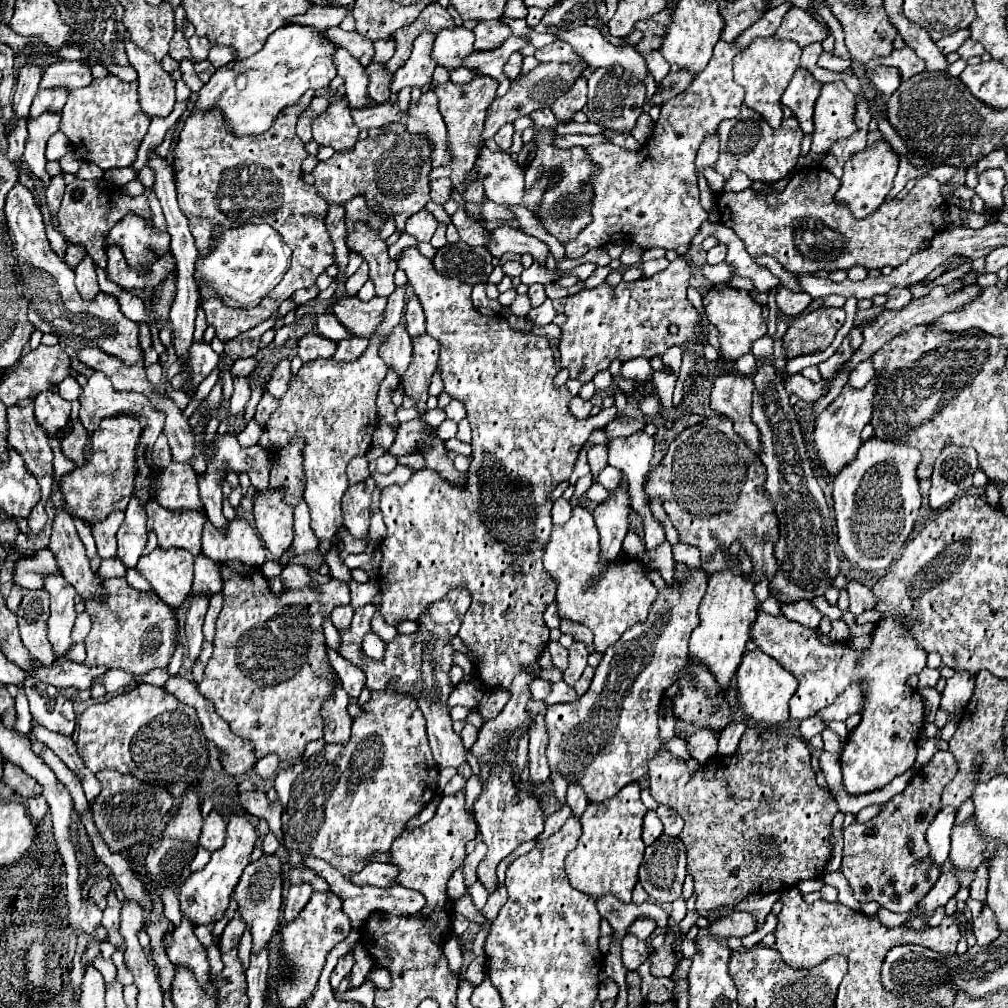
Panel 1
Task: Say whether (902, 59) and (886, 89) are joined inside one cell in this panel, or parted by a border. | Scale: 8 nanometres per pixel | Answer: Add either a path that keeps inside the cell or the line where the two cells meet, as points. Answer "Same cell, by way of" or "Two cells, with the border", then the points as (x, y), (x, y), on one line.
Two cells, with the border (868, 74), (870, 74), (870, 72), (872, 72), (872, 70), (874, 70), (876, 66), (894, 67), (900, 71), (901, 81)

